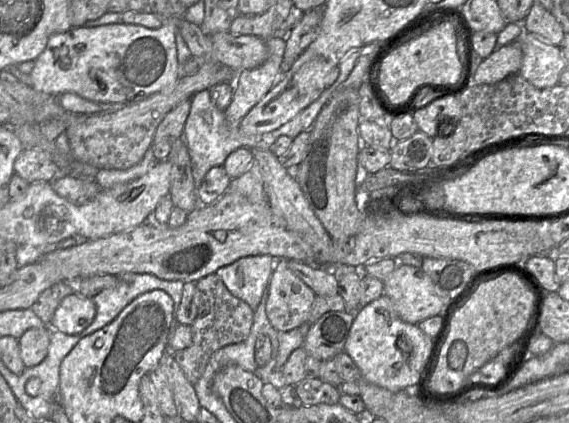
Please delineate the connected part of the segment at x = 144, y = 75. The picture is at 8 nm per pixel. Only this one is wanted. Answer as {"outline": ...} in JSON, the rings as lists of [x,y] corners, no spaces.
{"outline":[[[178,18],[162,19],[162,25],[150,29],[142,25],[123,22],[98,27],[73,27],[53,34],[43,52],[35,60],[27,77],[28,84],[38,92],[56,96],[72,92],[89,101],[111,106],[125,106],[141,101],[174,85],[180,77],[175,36]]]}

